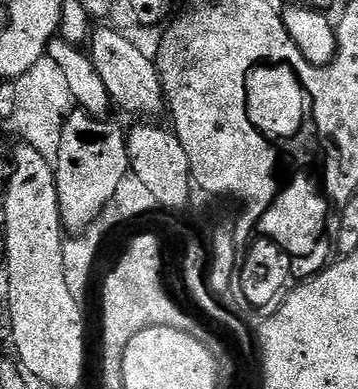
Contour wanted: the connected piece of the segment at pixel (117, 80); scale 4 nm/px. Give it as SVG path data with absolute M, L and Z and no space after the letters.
M98 26L91 35L92 45L91 58L95 69L99 69L99 77L103 77L103 85L107 85L107 93L118 108L121 106L129 115L145 115L141 117L153 117L149 115L166 110L165 90L161 88L156 62L150 56L148 59L123 32Z

